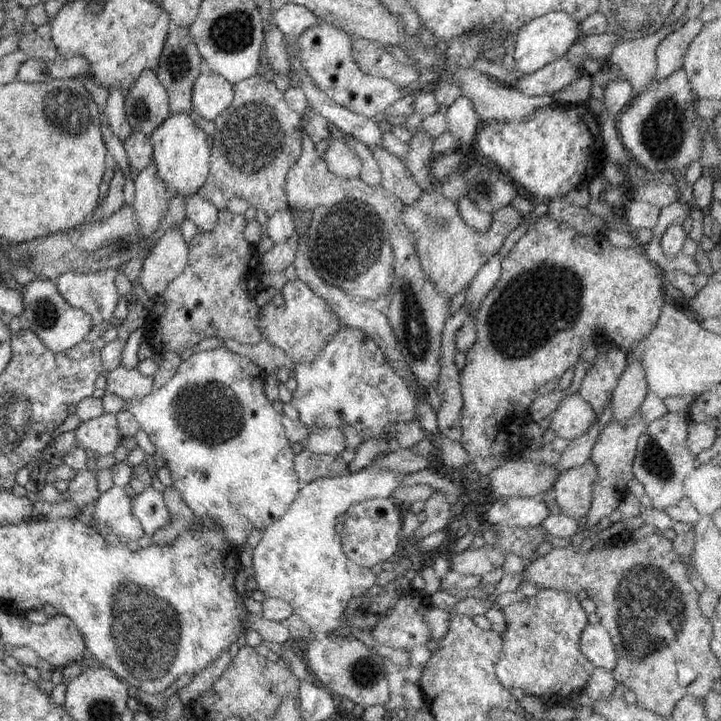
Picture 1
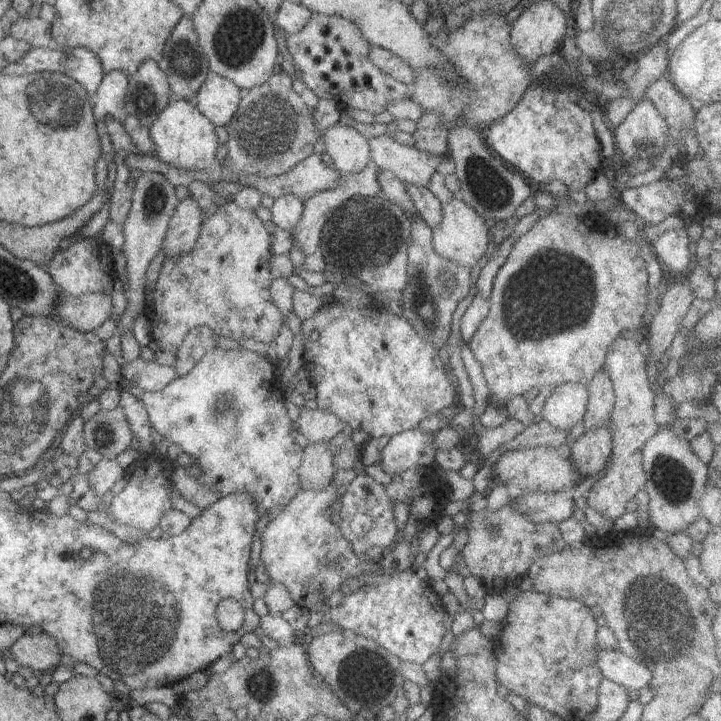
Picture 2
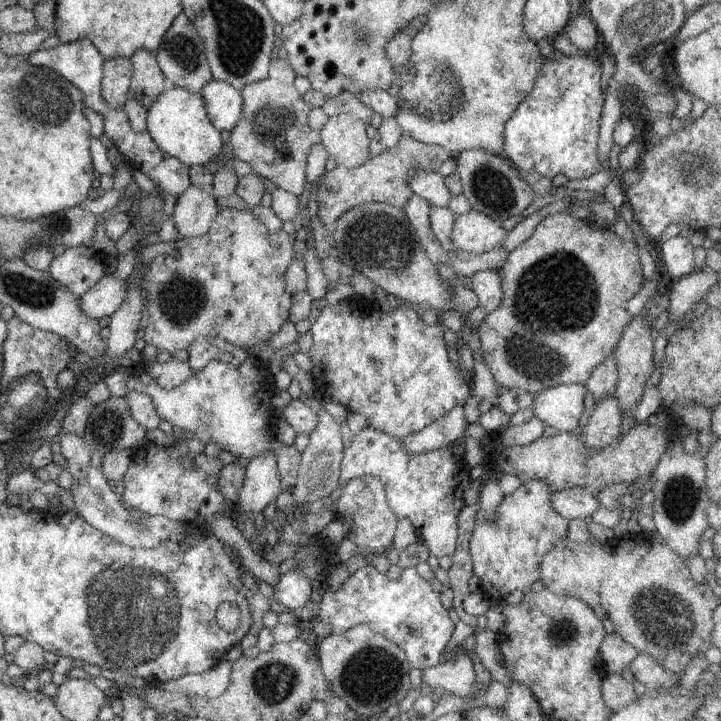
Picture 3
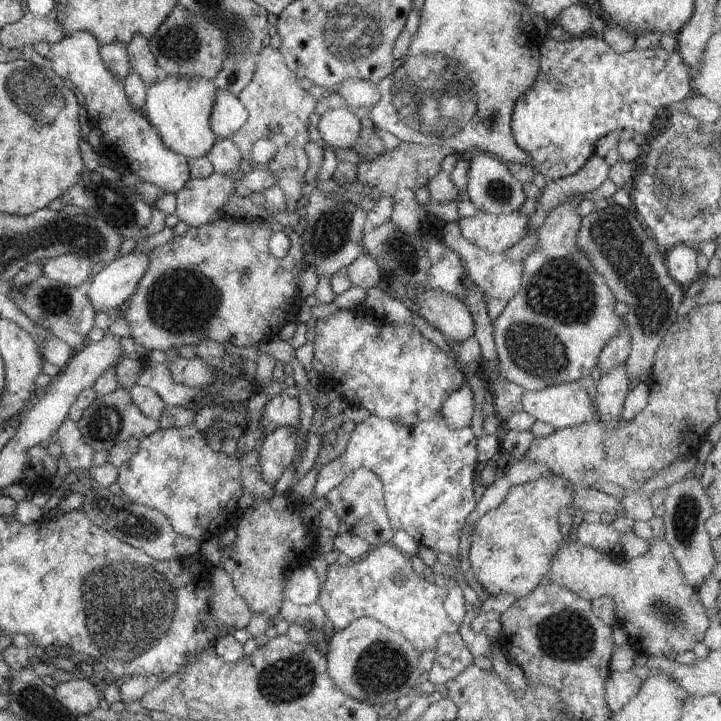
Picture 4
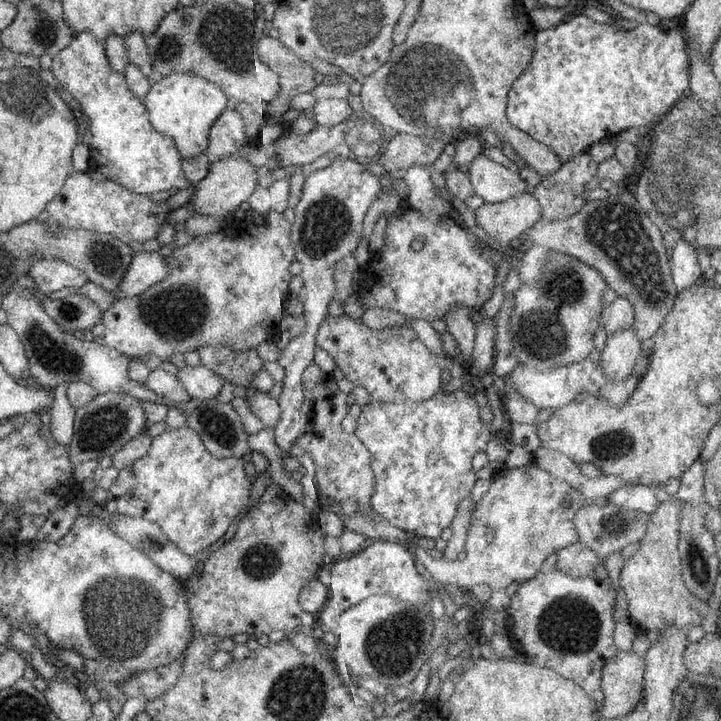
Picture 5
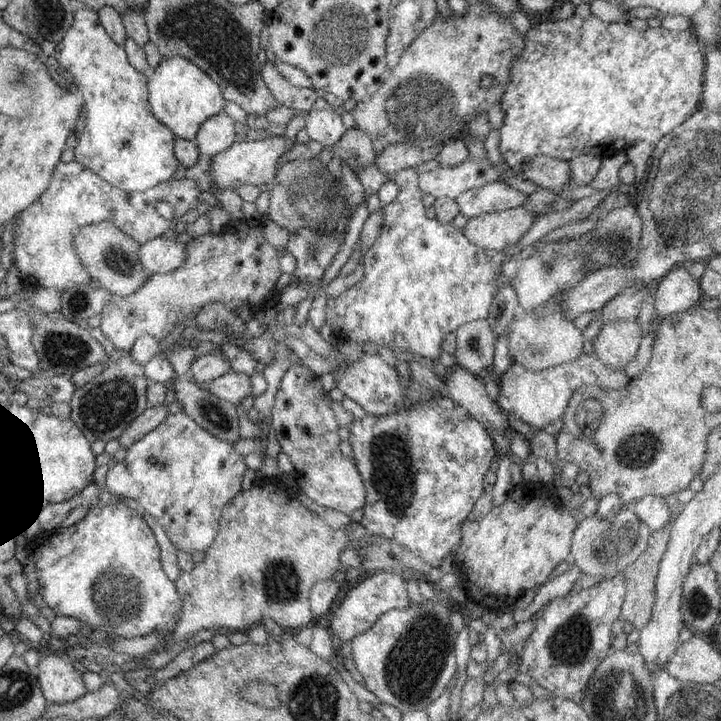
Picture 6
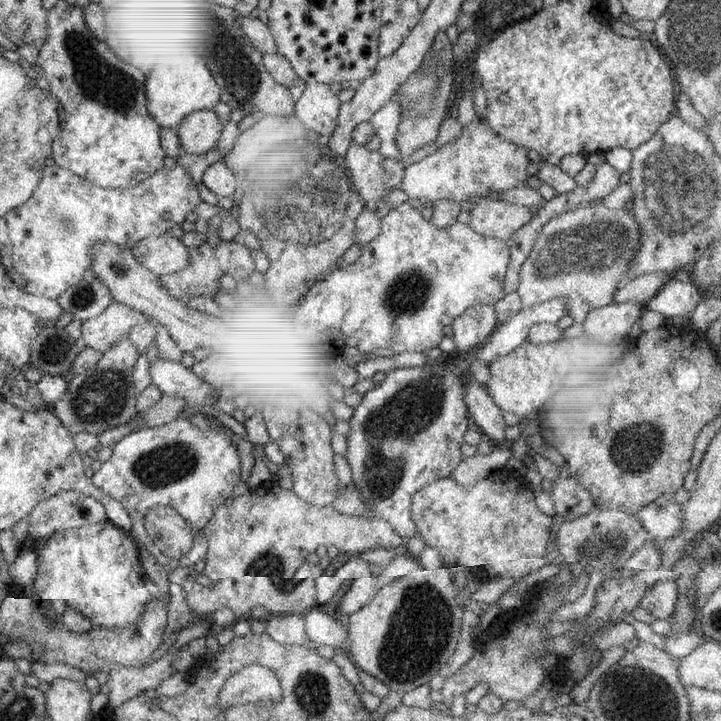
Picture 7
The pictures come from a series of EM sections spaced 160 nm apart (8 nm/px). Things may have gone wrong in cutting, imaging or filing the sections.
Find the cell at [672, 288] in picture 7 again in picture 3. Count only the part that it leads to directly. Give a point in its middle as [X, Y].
[677, 253]

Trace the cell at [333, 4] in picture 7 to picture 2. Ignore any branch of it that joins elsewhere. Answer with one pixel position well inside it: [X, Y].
[333, 53]

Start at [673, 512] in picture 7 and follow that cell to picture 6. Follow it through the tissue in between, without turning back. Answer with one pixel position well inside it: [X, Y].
[652, 509]

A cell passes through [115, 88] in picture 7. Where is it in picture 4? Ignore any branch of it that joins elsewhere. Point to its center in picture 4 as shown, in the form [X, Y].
[129, 142]

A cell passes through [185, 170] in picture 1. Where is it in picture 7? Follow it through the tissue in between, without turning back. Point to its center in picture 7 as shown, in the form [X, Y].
[182, 83]

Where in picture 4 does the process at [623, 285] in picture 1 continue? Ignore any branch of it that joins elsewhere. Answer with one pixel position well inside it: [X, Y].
[551, 333]

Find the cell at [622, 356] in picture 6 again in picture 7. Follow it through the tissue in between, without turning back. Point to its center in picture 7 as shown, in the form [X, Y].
[611, 323]

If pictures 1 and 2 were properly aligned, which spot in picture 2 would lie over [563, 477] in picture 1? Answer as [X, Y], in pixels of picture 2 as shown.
[565, 474]

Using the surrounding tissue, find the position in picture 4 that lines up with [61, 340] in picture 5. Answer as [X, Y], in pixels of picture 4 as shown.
[60, 330]

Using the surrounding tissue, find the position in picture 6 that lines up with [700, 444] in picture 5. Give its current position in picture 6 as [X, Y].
[702, 450]

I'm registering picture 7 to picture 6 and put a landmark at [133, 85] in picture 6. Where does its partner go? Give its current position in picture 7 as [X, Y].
[120, 87]

